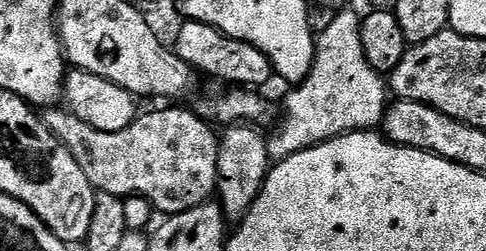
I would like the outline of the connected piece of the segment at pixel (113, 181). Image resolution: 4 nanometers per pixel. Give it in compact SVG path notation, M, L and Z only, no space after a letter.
M50 107L45 110L46 125L72 151L76 163L80 163L80 171L88 175L98 193L111 193L123 199L134 194L147 197L153 208L162 215L183 213L197 205L207 204L215 196L218 188L218 142L219 134L214 134L215 126L209 120L201 121L194 113L186 109L158 109L155 113L143 112L134 118L134 122L124 131L96 131L96 127L88 127L76 115L65 108Z

